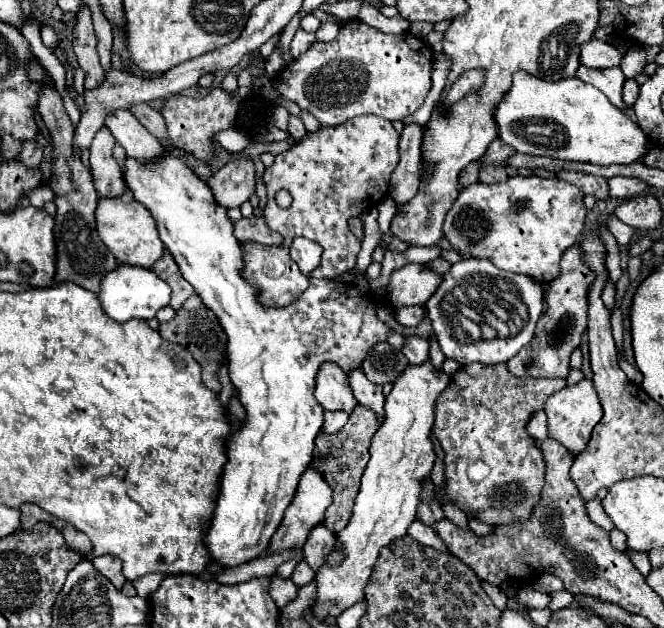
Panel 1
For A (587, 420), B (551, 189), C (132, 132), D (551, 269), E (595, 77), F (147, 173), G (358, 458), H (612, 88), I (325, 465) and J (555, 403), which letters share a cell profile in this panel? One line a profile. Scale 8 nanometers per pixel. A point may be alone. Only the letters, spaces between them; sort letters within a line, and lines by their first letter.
A J
B D
C
E H
F
G I

